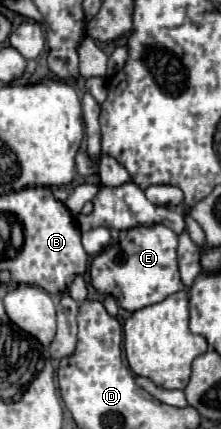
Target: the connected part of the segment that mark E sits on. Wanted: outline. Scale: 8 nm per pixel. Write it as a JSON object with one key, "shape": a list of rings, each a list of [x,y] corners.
{"shape":[[[161,224],[149,228],[133,228],[123,240],[97,254],[91,264],[91,282],[99,292],[115,296],[117,304],[129,312],[157,304],[169,294],[185,288],[177,266],[177,234]]]}

